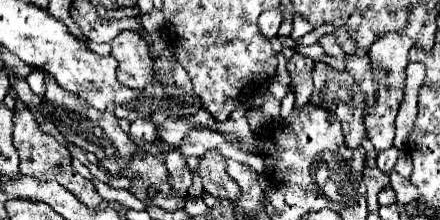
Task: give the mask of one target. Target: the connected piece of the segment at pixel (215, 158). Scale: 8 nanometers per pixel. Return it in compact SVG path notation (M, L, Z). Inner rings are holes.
M218 151L204 153L198 171L202 175L202 185L210 195L230 201L240 199L240 185L224 171L224 157Z

